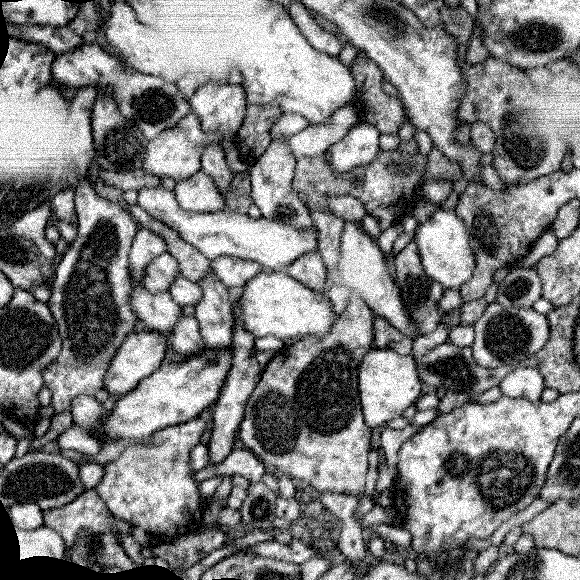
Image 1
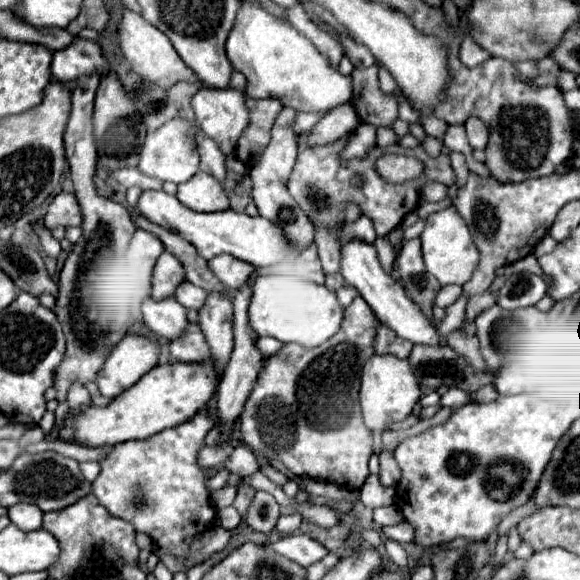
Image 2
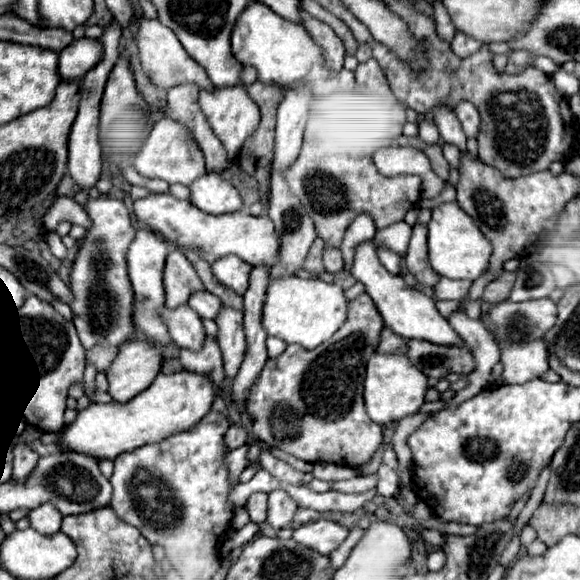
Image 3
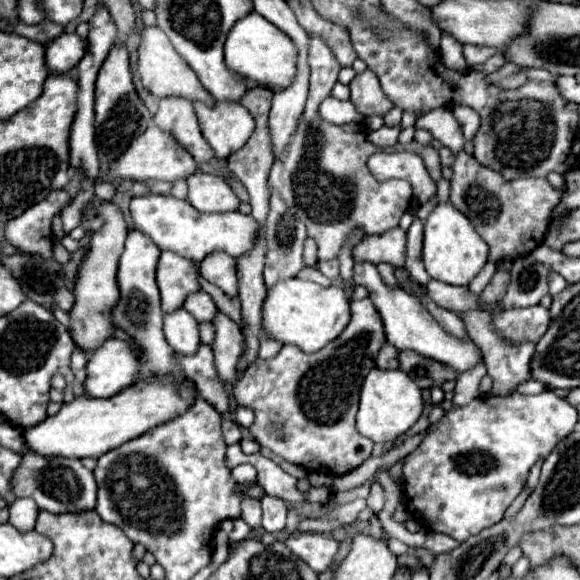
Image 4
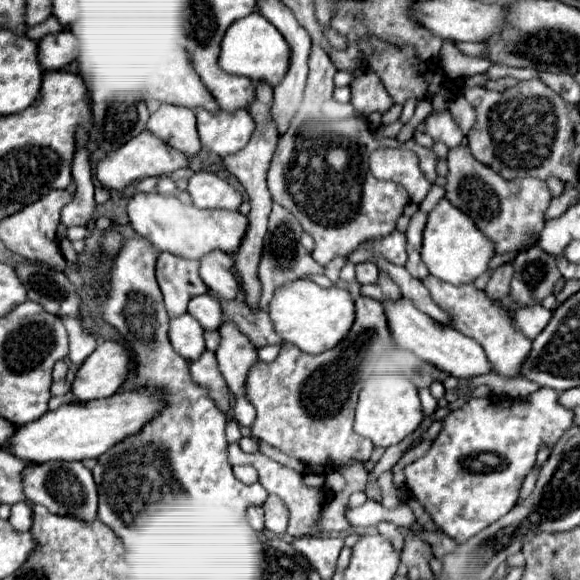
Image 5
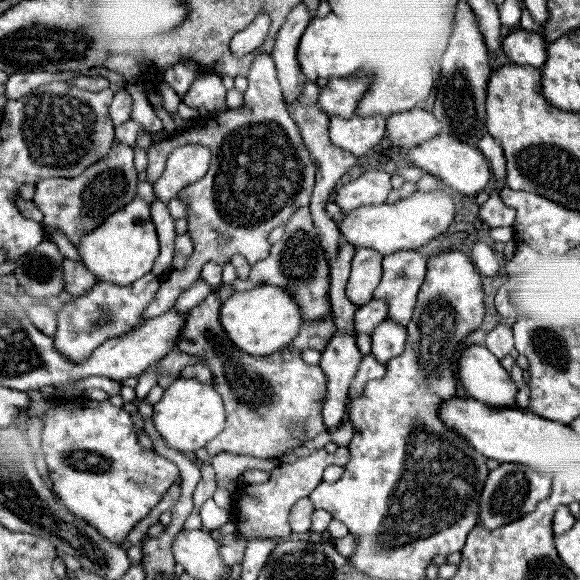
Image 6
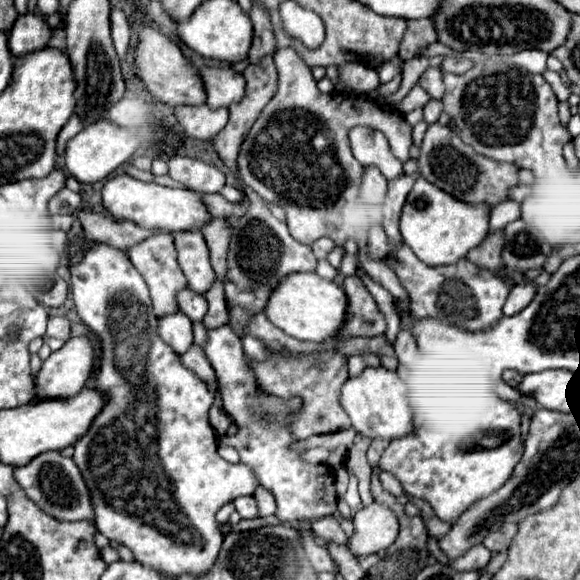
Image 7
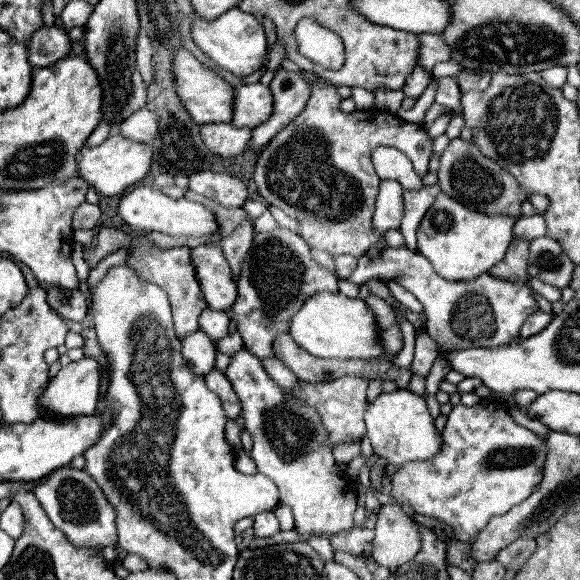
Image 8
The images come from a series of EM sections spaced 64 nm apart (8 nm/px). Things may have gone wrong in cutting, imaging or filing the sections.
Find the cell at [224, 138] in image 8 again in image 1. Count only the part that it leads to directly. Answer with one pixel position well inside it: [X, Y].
[222, 107]

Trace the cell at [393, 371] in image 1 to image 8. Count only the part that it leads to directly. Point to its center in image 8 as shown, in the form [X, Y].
[398, 424]

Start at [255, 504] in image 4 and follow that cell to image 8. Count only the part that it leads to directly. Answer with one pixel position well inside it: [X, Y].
[265, 524]

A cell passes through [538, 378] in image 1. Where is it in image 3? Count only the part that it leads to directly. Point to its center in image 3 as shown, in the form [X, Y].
[524, 361]

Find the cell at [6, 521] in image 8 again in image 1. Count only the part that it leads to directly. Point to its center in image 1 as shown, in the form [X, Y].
[25, 515]

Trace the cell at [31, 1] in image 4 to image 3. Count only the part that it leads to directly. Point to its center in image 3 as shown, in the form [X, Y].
[26, 8]

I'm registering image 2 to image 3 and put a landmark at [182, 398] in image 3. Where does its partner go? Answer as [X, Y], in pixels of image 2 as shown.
[169, 394]

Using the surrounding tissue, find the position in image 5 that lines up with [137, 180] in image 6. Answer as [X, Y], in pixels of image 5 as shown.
[442, 180]

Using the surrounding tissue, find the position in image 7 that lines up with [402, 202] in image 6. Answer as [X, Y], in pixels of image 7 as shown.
[156, 188]

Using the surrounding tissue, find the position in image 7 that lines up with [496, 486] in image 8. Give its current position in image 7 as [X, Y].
[479, 467]

